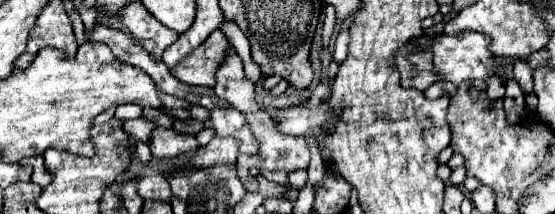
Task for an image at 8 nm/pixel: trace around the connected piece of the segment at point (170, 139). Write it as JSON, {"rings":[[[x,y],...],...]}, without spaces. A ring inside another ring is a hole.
{"rings":[[[158,126],[152,130],[148,146],[152,150],[152,156],[162,160],[162,158],[172,158],[198,148],[198,140],[194,134],[180,134],[174,128]]]}

